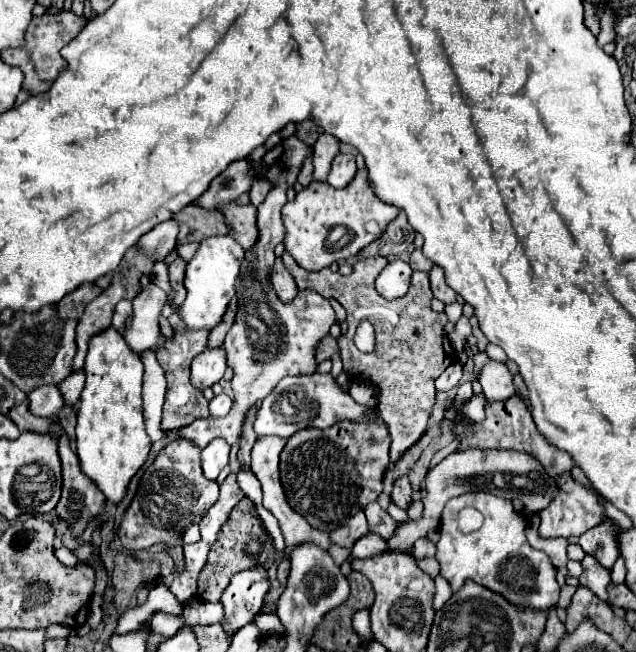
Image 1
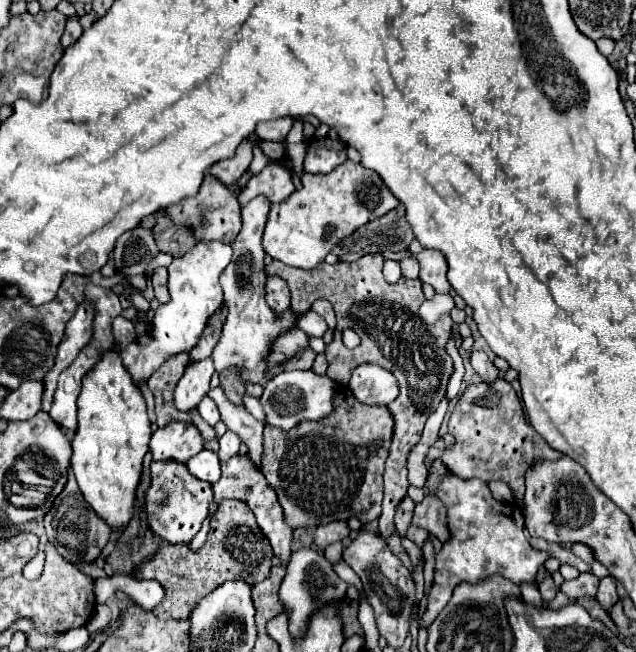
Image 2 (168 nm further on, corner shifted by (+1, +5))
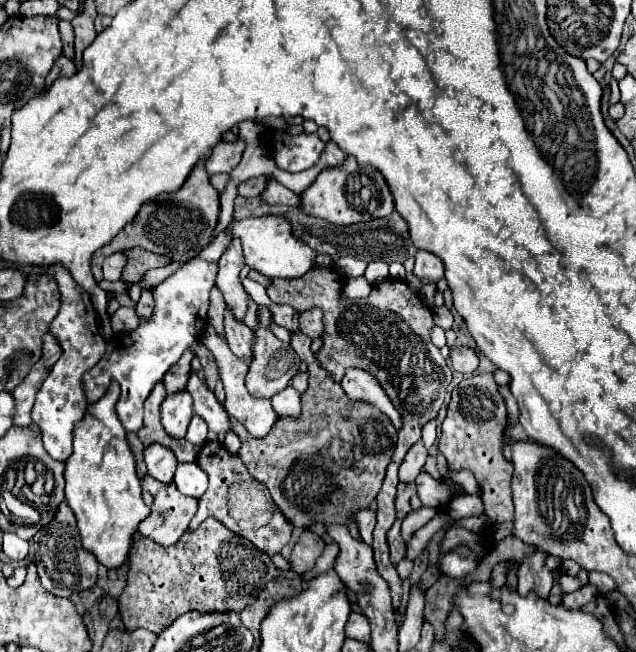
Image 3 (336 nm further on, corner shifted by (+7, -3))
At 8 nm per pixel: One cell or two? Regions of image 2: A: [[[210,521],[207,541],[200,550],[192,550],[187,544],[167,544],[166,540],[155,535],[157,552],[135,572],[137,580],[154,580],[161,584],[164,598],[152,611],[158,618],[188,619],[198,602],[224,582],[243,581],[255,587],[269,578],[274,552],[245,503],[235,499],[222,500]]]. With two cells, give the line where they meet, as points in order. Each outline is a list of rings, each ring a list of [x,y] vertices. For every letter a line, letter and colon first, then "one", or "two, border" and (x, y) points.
A: one

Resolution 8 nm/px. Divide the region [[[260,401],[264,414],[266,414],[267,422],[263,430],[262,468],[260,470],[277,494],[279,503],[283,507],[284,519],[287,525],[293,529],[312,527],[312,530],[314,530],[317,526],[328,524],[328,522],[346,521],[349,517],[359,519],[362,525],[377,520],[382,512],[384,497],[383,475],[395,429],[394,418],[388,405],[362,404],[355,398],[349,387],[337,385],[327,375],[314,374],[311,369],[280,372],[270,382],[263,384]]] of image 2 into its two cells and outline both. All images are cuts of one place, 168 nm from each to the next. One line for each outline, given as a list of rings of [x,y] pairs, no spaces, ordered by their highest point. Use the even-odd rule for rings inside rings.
[[[312,370],[283,371],[270,382],[263,384],[261,407],[267,425],[281,430],[291,430],[301,421],[319,421],[334,410],[334,396],[338,385],[327,375],[317,375]]]
[[[338,385],[334,396],[334,410],[326,418],[301,421],[286,431],[264,425],[260,470],[277,494],[287,525],[293,529],[312,527],[314,530],[317,526],[346,521],[349,517],[359,519],[362,525],[377,520],[382,512],[383,475],[394,429],[395,422],[388,405],[362,404],[349,387],[342,385]]]

